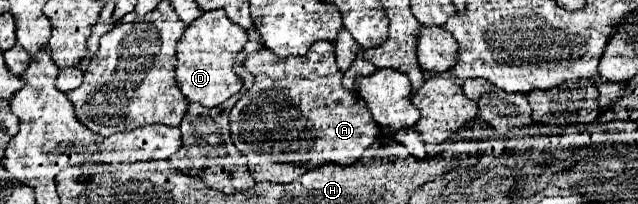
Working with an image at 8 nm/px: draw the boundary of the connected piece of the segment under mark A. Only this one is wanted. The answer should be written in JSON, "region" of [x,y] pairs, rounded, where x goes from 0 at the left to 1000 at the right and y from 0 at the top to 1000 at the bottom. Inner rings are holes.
{"region":[[[494,206],[494,225],[487,225],[487,245],[472,279],[437,284],[425,245],[409,245],[409,255],[393,265],[384,294],[384,324],[393,363],[400,363],[400,402],[390,441],[393,451],[412,441],[412,461],[384,451],[371,490],[371,510],[365,520],[365,539],[359,559],[362,676],[378,755],[437,745],[437,755],[418,755],[418,873],[409,892],[420,882],[434,902],[450,902],[467,873],[469,858],[509,799],[520,794],[536,814],[556,804],[566,775],[569,735],[591,686],[594,618],[585,598],[582,549],[575,539],[572,500],[566,500],[563,471],[556,480],[556,461],[550,441],[541,441],[534,412],[538,363],[528,333],[519,206]],[[447,618],[456,627],[453,637],[456,667],[450,667],[456,696],[450,696],[450,716],[462,716],[462,725],[453,725],[453,745],[447,735],[447,696],[444,696],[447,647],[440,637]],[[469,735],[494,735],[494,755],[469,755]]]}

